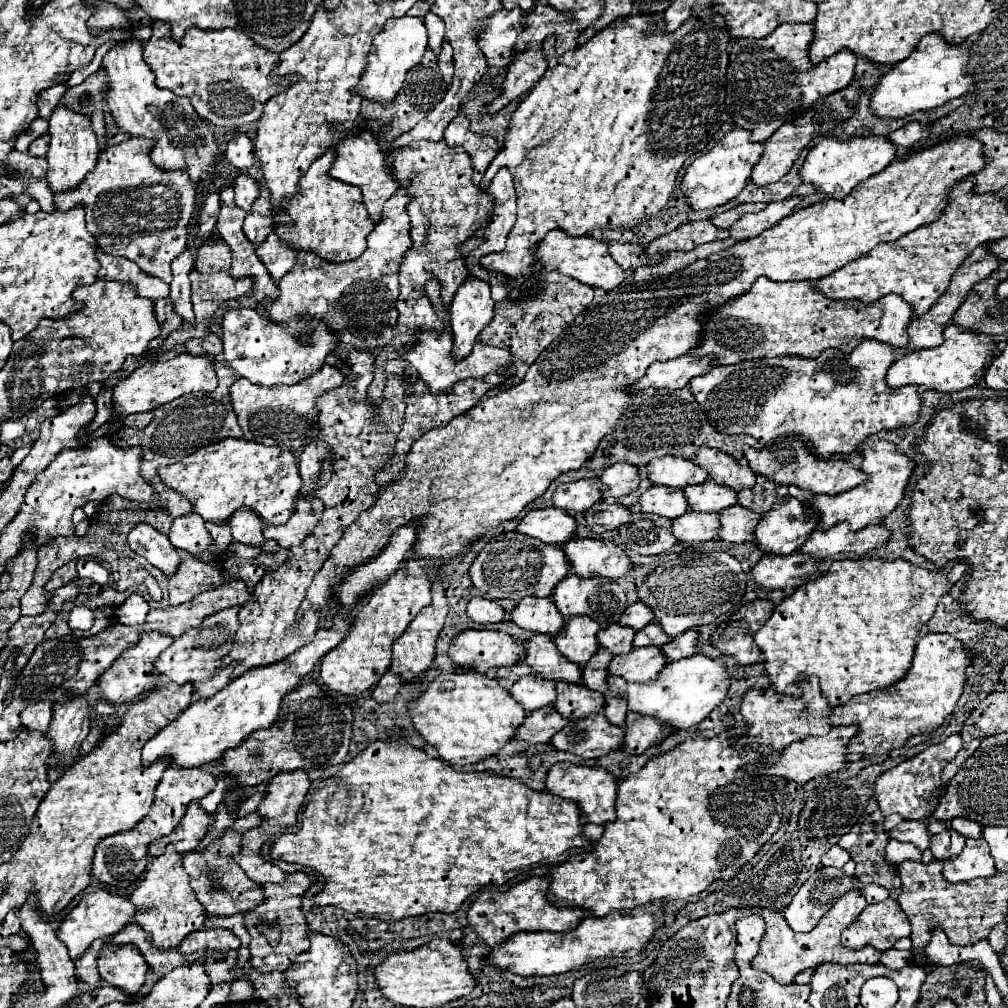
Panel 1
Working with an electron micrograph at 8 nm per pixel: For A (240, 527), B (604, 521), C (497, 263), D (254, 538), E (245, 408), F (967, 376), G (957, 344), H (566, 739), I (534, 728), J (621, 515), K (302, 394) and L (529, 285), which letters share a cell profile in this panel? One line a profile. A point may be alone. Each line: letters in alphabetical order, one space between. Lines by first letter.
A D
B J
C L
E K
F G
H
I

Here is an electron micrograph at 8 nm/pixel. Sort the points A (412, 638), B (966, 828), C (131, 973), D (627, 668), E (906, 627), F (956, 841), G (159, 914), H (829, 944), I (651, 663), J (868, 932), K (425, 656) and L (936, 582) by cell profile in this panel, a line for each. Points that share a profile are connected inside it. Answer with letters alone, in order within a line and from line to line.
A K
B
C
D I
E L
F
G
H
J

